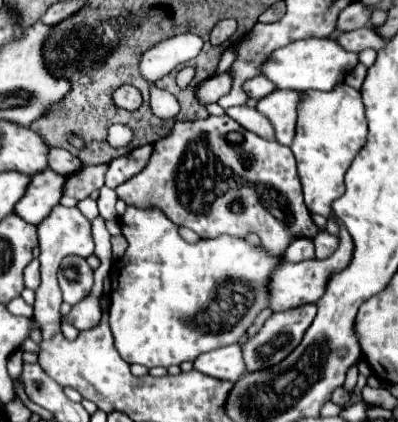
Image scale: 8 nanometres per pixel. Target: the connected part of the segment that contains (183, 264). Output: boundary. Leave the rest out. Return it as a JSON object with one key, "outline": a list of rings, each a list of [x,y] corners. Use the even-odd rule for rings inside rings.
{"outline":[[[128,207],[124,217],[120,219],[122,235],[128,239],[128,249],[126,253],[114,261],[112,271],[110,271],[110,281],[112,281],[112,293],[110,293],[110,329],[114,335],[114,347],[120,353],[120,357],[128,365],[144,365],[148,369],[152,367],[170,367],[170,365],[180,365],[184,361],[194,361],[200,353],[214,351],[218,347],[226,347],[232,343],[238,343],[244,335],[246,329],[252,325],[254,317],[268,307],[268,275],[278,265],[280,257],[270,257],[266,255],[256,241],[250,239],[236,239],[228,235],[220,235],[216,239],[200,239],[198,243],[190,245],[178,235],[178,227],[158,209],[136,209]],[[226,283],[242,283],[250,289],[250,295],[246,297],[248,303],[244,305],[242,315],[234,321],[234,325],[222,327],[220,323],[200,327],[196,323],[196,317],[206,311],[210,301],[216,299],[218,289]]]}

